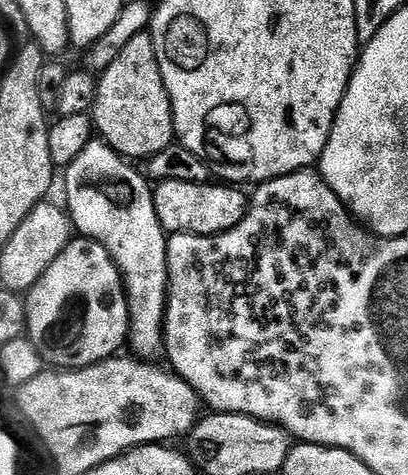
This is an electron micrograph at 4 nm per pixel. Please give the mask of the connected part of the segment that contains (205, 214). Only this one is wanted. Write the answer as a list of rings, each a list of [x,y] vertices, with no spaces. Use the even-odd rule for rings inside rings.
[[[163,181],[153,187],[155,213],[166,233],[174,235],[220,235],[243,221],[247,210],[247,195],[237,185],[218,185],[216,182]]]

